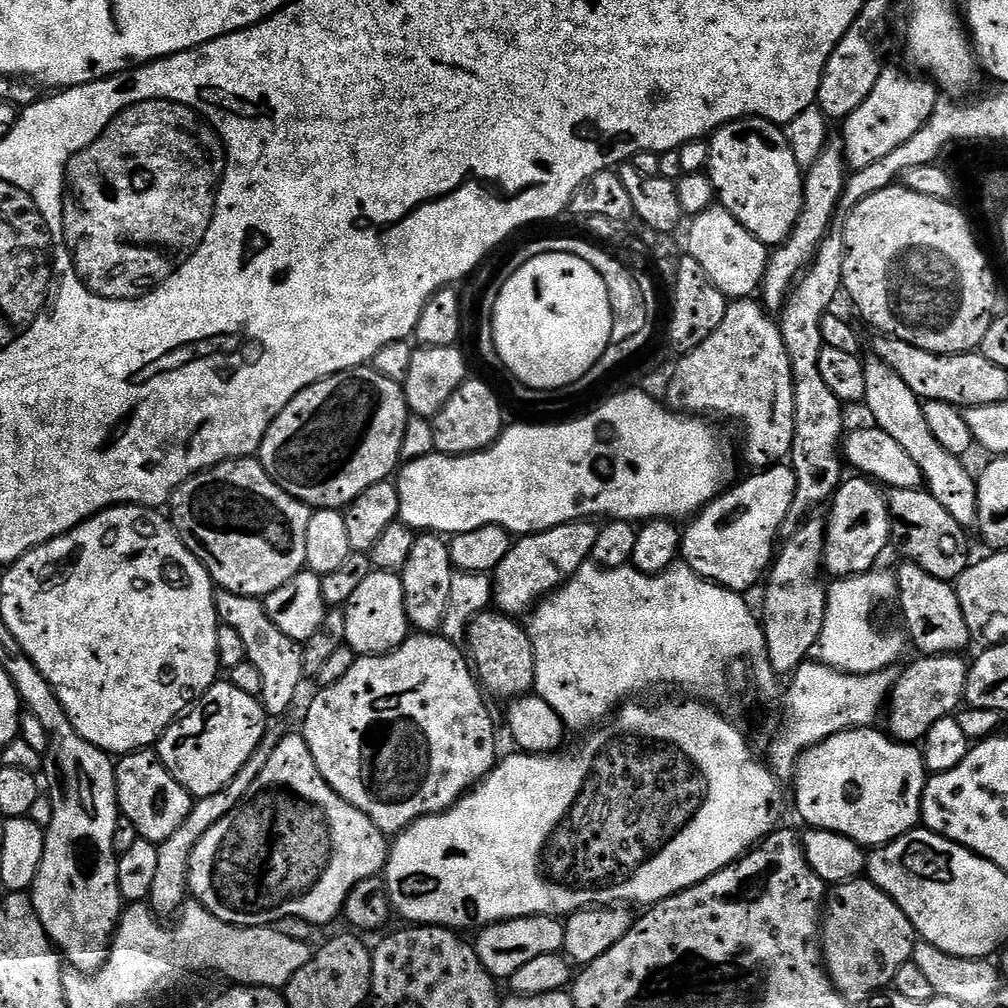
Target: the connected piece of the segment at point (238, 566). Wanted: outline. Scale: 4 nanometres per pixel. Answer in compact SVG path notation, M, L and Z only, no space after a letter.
M256 458L226 460L196 475L177 488L170 501L170 519L181 542L200 560L212 575L217 589L238 596L263 598L281 588L306 568L306 530L310 526L313 509L295 500L279 488L266 474Z

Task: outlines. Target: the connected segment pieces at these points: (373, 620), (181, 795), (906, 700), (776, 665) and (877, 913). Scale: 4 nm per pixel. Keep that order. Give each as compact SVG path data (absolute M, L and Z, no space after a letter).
M372 570L361 580L358 590L348 599L343 609L346 618L346 644L356 651L357 657L385 656L400 647L410 635L406 618L404 587L399 575Z
M141 750L121 755L115 761L116 765L116 802L120 805L120 815L134 826L137 837L141 840L149 840L151 844L161 845L165 840L186 822L186 818L192 812L194 797L182 787L169 772L164 769L163 764L154 762L151 751Z
M960 654L924 656L916 658L912 665L894 680L890 699L886 704L888 728L892 739L901 744L916 744L923 741L927 731L939 719L951 717L965 703L964 690L968 681L969 661Z
M805 519L787 537L788 541L779 545L763 585L762 627L768 647L767 663L776 674L791 674L811 657L812 647L818 642L818 634L822 634L822 622L826 618L828 589L825 581L820 581L826 524L823 519L812 519Z
M849 880L846 884L835 885L833 892L836 893L827 897L826 911L822 916L822 963L837 992L849 1001L860 1002L891 985L894 974L898 974L903 964L911 961L918 937L906 914L902 914L897 904L871 880Z

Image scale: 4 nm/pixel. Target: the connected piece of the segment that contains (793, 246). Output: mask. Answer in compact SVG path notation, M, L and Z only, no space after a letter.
M836 138L829 139L827 145L814 166L810 166L804 173L804 201L802 210L798 214L798 222L788 239L779 245L769 255L768 265L764 271L764 283L760 285L758 292L762 297L762 303L769 313L776 314L784 307L792 289L796 287L802 273L811 264L820 245L820 239L833 227L832 215L840 208L840 199L844 193L844 181L846 179L846 165L844 163L844 149L841 141Z

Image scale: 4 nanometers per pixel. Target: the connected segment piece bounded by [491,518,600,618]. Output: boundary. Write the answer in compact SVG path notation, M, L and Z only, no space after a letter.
M588 518L568 520L562 526L554 526L545 532L534 532L531 536L519 537L506 554L506 558L502 558L502 562L496 567L491 577L495 607L504 615L516 618L519 617L519 612L526 611L527 613L533 605L543 601L545 597L563 586L592 555L594 542L600 533L600 528L592 524L595 523Z

